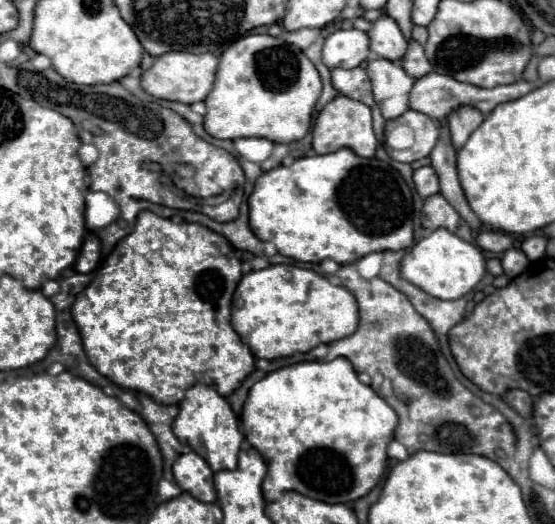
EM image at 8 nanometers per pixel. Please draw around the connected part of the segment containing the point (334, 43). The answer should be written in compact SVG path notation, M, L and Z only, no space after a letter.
M339 29L325 39L323 63L329 69L353 69L369 57L369 35L361 29Z

